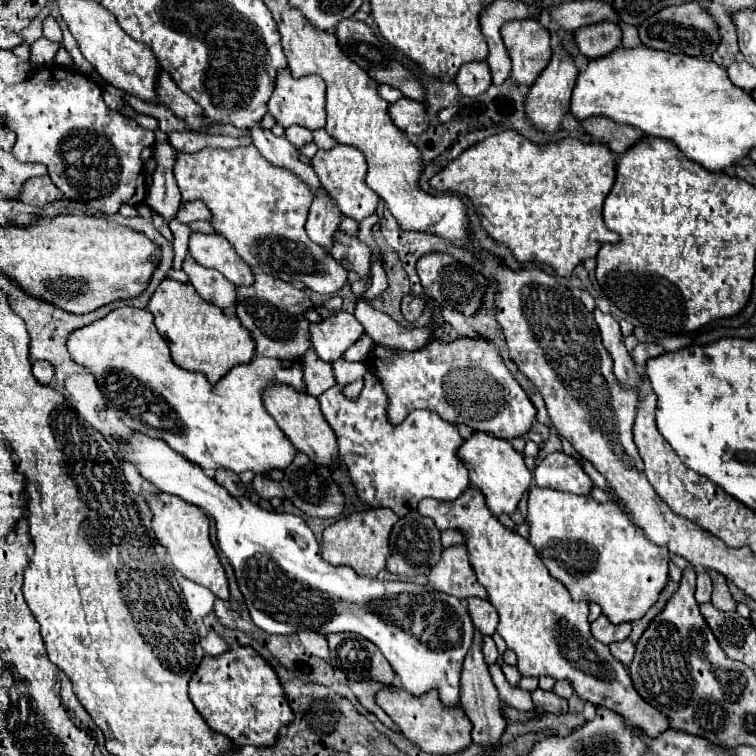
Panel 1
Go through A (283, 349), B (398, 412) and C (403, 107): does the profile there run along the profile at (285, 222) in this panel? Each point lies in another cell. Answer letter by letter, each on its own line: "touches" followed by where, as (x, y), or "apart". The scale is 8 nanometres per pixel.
A: touches (277, 277)
B: apart
C: apart

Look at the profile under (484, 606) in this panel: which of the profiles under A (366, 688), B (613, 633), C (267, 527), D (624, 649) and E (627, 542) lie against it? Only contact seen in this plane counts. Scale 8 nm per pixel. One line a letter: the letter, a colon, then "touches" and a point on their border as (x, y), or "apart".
A: apart
B: apart
C: touches (469, 615)
D: apart
E: apart

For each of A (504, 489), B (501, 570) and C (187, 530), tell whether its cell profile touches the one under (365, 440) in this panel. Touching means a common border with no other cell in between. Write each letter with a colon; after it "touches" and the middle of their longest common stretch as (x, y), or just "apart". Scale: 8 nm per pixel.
A: touches (463, 463)
B: touches (440, 499)
C: apart

